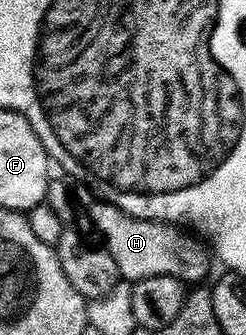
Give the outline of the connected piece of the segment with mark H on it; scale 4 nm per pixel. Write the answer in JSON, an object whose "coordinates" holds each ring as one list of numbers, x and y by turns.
{"coordinates":[[93,201,97,202,89,206,89,222,97,229,98,236,102,238,98,239,111,260,115,260,115,268,119,268,122,279,135,283,147,276,175,276,186,284,204,283,201,281,209,274,211,250,200,237,171,222,136,218,134,214,120,210,114,202]]}

